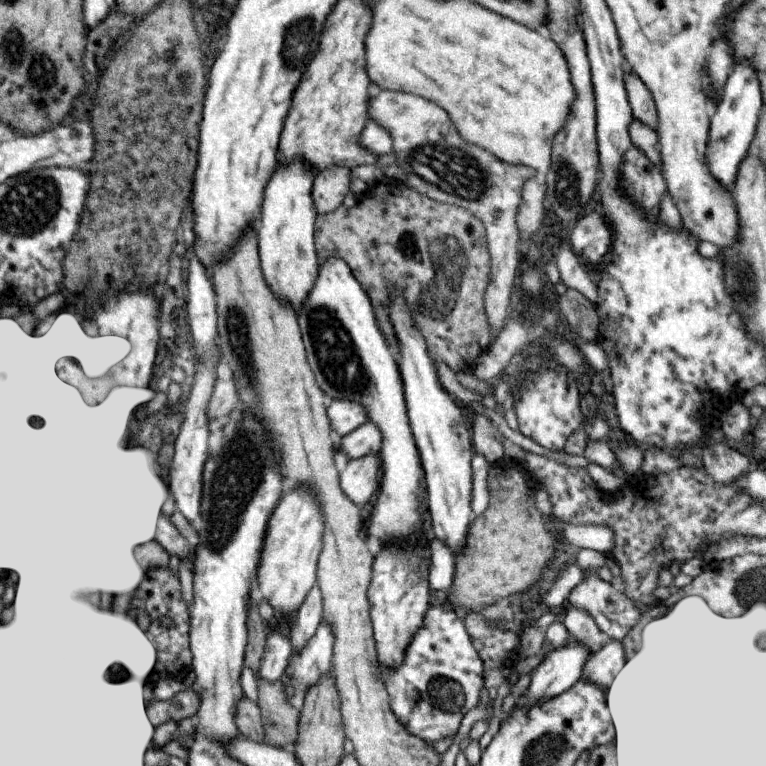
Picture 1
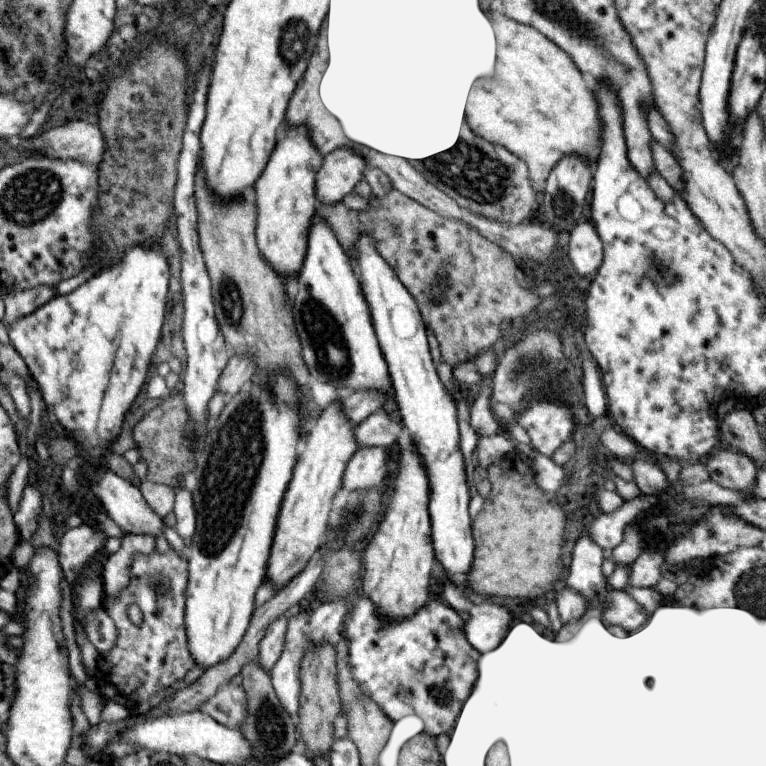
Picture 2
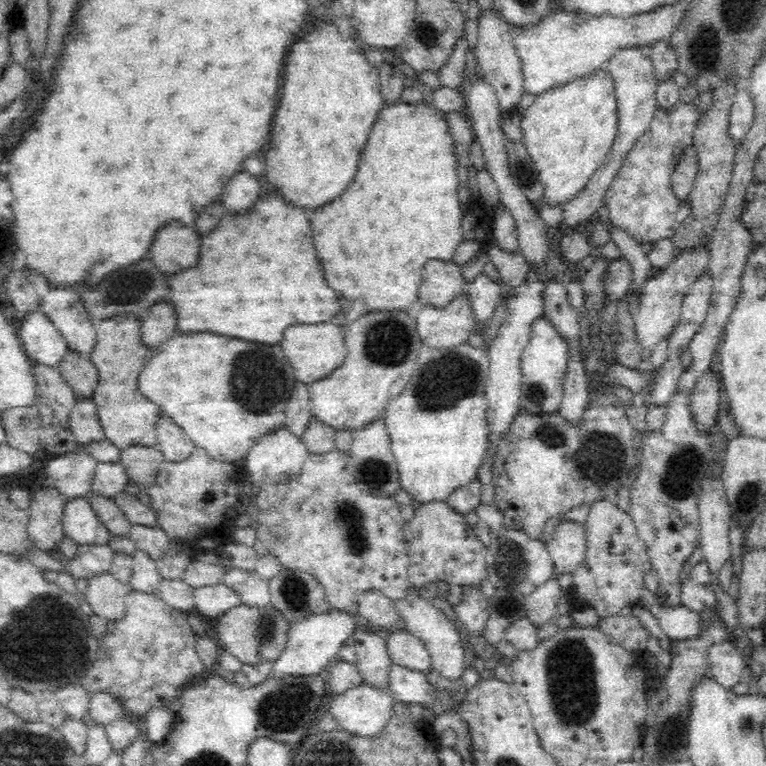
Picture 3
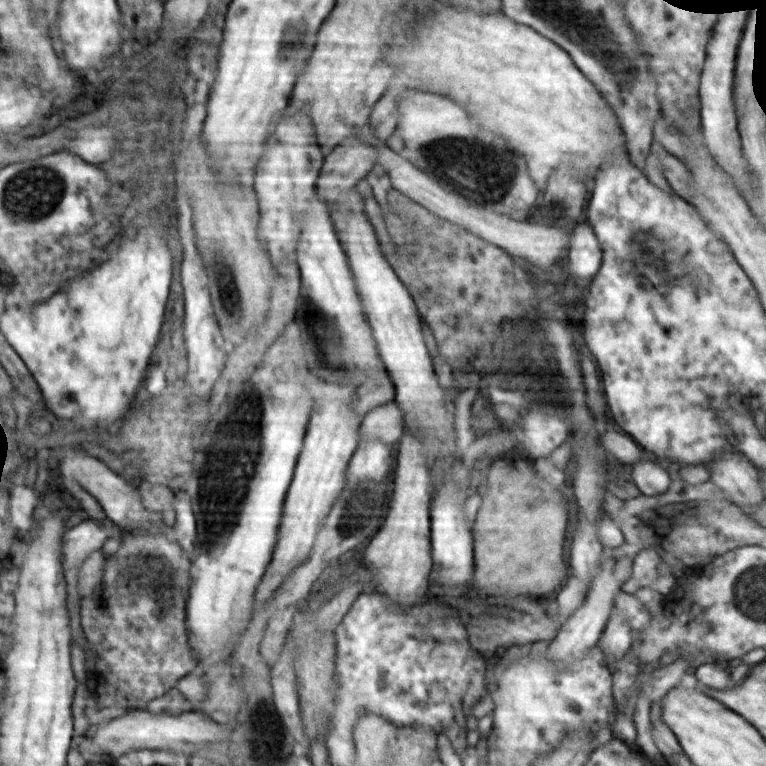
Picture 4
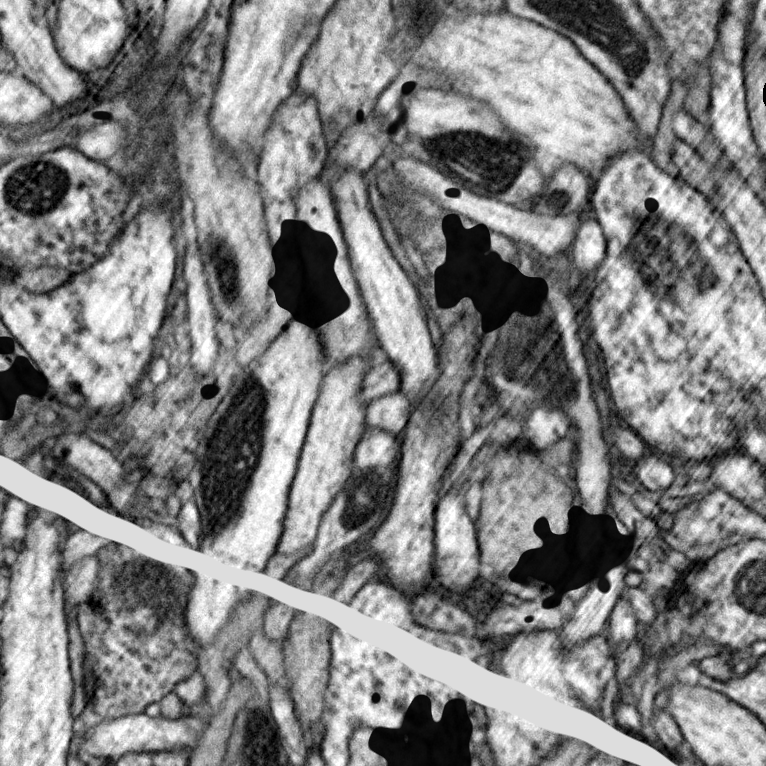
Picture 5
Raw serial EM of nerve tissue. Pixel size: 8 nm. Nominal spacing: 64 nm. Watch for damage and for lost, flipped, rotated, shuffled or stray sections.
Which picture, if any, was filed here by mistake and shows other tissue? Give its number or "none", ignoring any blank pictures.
3

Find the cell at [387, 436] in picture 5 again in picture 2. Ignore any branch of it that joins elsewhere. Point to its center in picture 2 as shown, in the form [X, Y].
[367, 469]

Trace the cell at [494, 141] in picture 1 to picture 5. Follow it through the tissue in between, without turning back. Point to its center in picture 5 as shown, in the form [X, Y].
[543, 88]

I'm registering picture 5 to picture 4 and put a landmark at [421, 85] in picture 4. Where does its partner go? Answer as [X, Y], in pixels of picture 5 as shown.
[423, 81]

